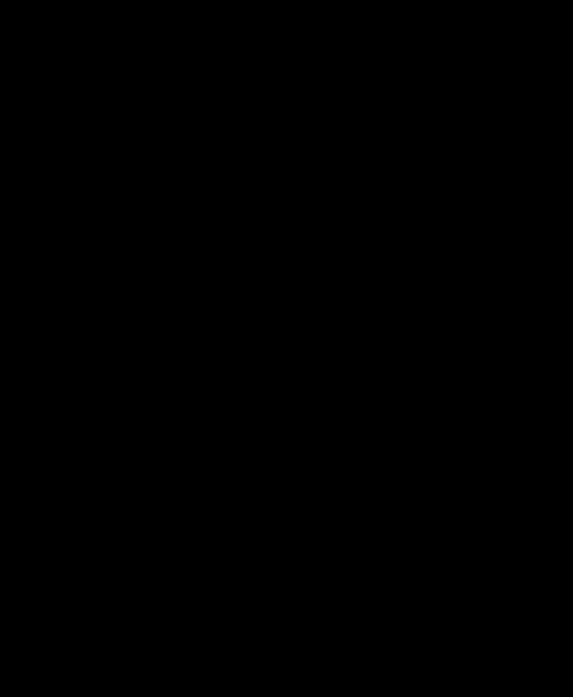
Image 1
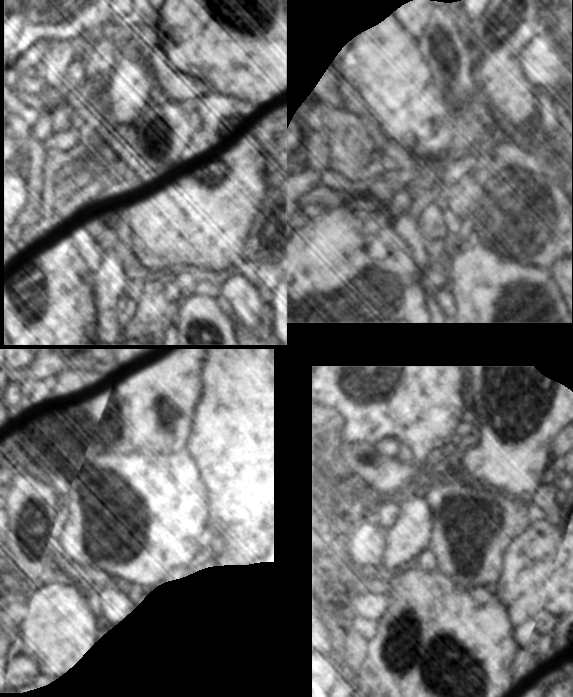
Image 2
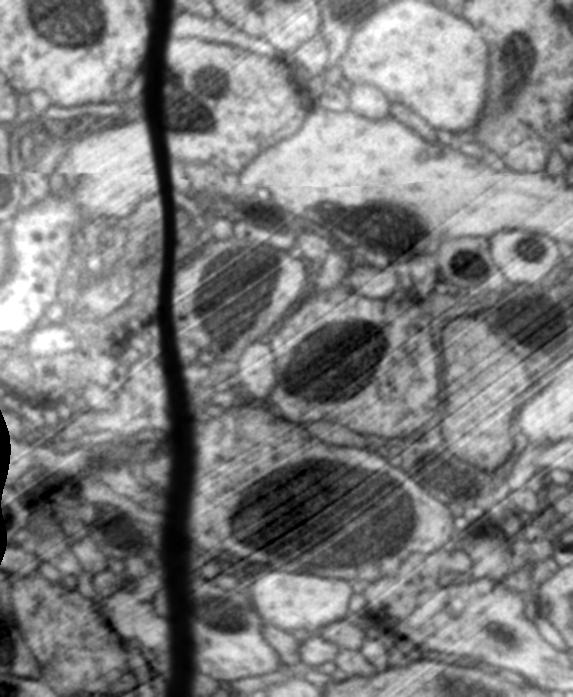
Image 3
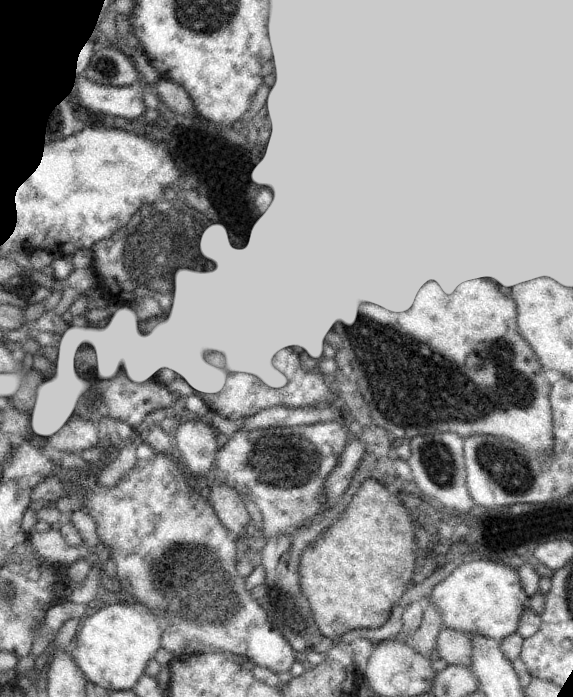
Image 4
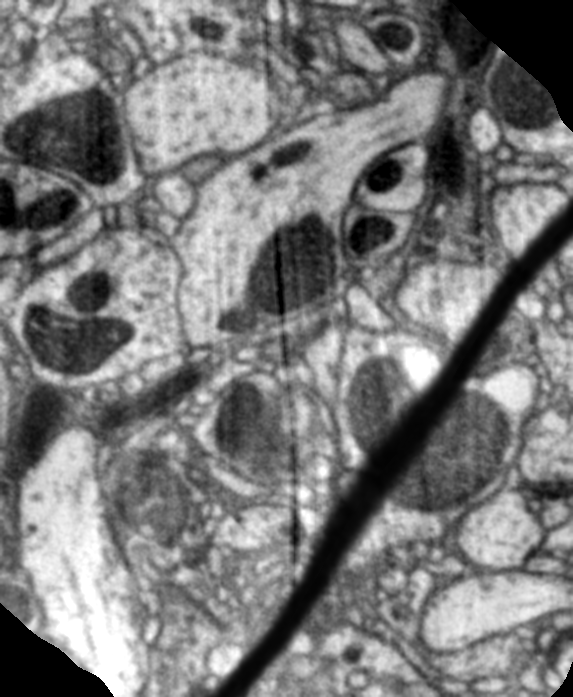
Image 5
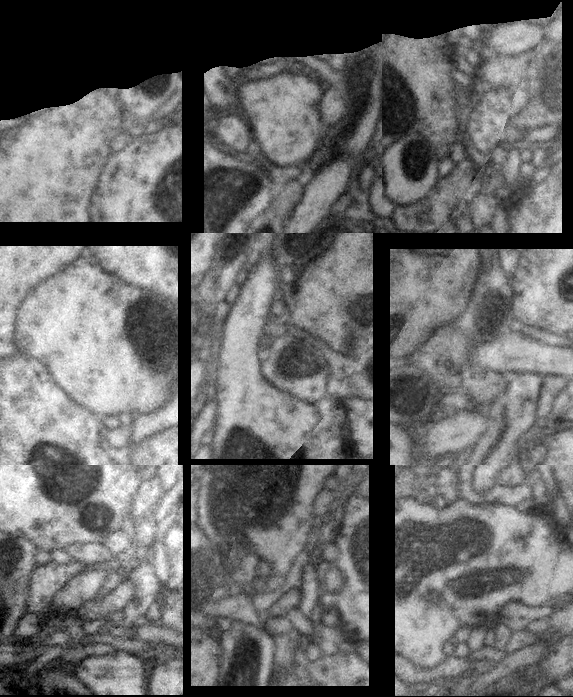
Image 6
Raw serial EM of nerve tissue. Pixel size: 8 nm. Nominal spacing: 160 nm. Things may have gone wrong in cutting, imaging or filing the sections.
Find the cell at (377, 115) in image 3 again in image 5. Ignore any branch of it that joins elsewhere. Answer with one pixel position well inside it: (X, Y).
(176, 193)

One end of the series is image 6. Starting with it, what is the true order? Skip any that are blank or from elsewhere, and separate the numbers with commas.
6, 2, 4, 5, 3

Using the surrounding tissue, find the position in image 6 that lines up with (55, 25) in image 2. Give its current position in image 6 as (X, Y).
(473, 521)

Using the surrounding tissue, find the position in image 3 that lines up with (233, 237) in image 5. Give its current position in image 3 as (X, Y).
(363, 159)

